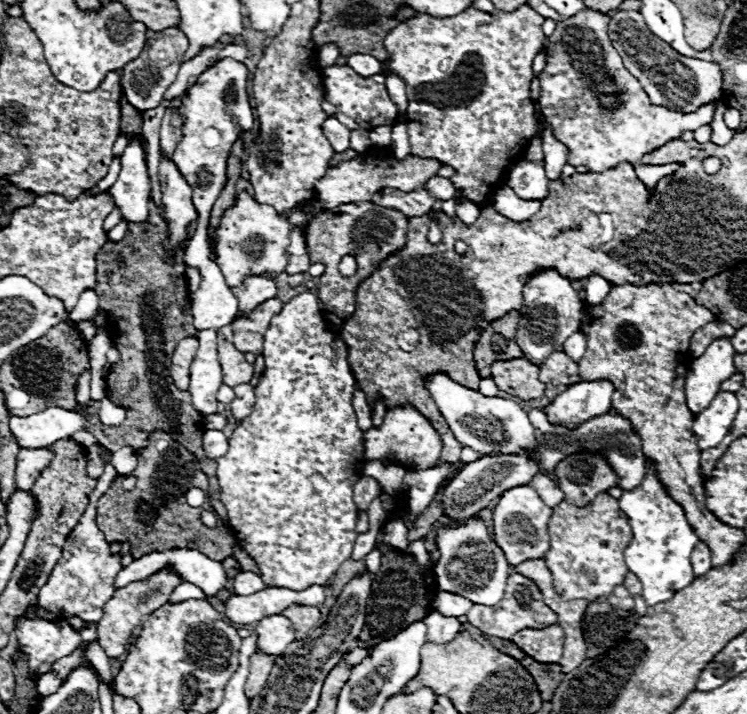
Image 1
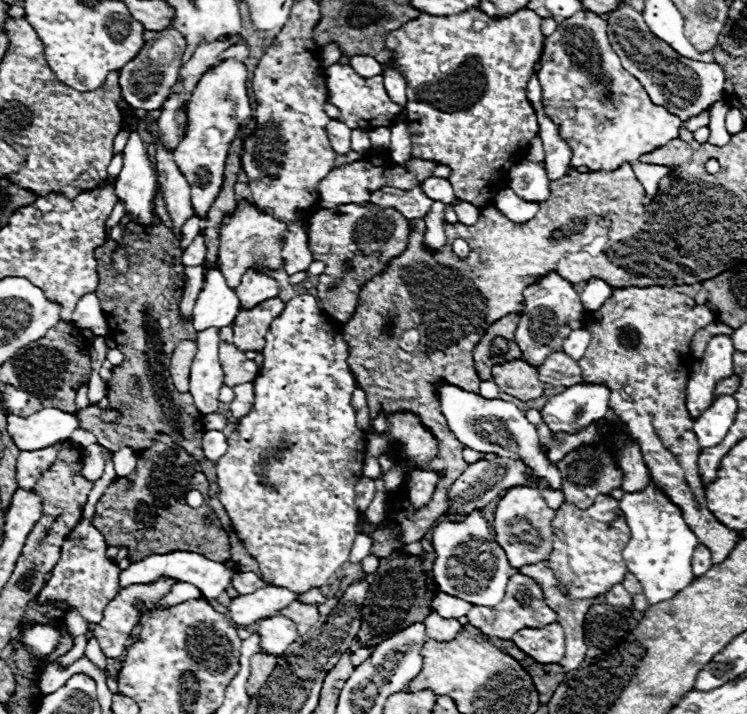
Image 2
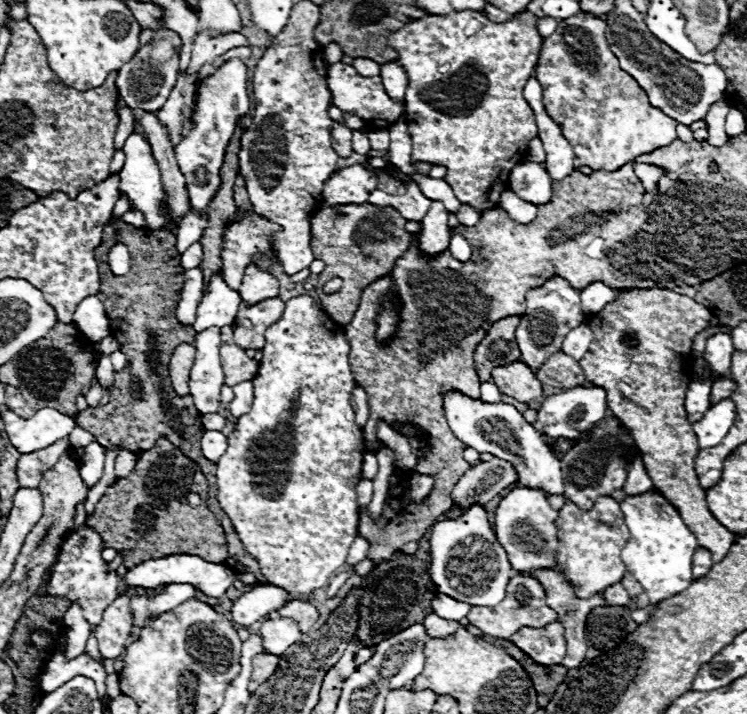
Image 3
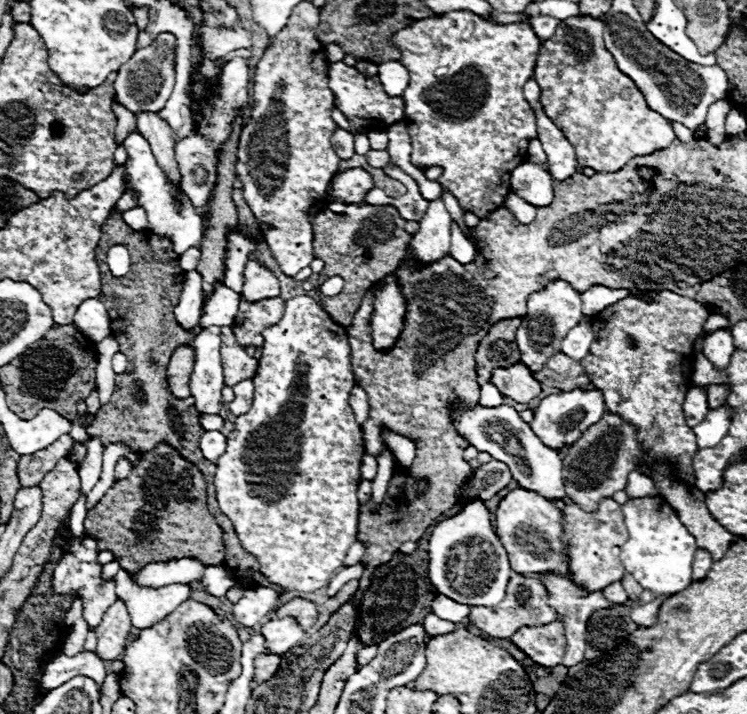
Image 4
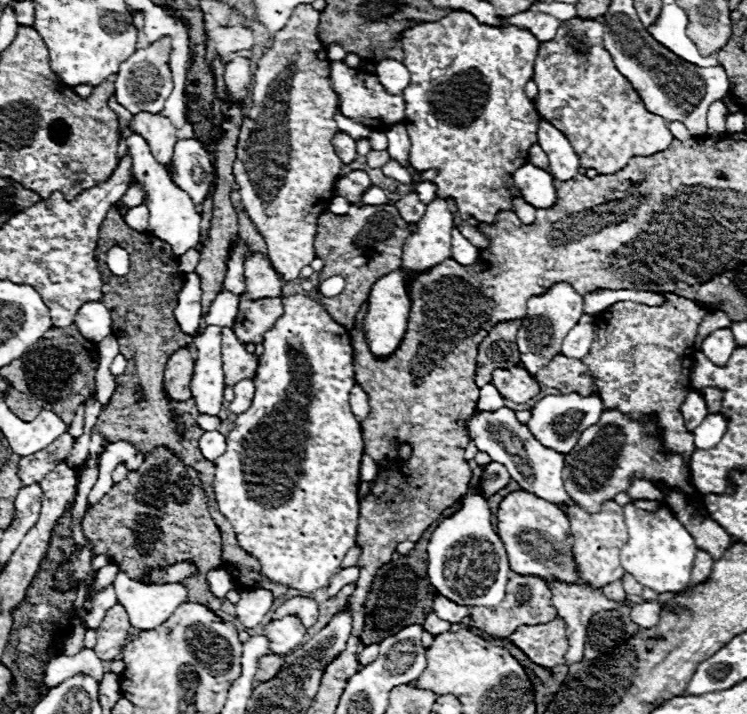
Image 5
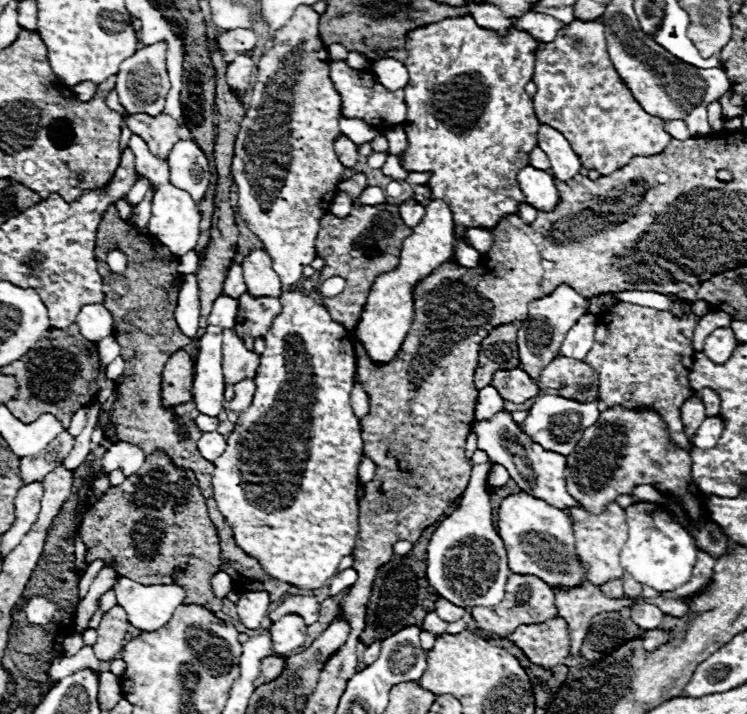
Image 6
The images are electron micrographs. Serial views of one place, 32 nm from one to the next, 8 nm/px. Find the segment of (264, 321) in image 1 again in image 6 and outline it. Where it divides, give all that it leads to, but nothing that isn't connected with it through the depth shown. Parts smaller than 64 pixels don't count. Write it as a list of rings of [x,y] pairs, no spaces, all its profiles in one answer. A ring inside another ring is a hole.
[[[248,294],[240,296],[238,316],[236,316],[236,334],[240,338],[252,336],[254,340],[266,334],[274,318],[282,312],[280,298],[252,298]]]

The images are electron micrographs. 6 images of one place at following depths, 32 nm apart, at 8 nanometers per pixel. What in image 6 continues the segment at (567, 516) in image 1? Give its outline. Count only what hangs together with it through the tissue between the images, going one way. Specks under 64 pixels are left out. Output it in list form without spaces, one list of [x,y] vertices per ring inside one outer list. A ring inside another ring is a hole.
[[[610,502],[600,514],[590,514],[584,508],[568,508],[566,512],[572,520],[572,530],[576,538],[576,556],[588,568],[584,578],[594,586],[602,586],[608,580],[622,578],[624,568],[620,566],[620,552],[628,540],[628,524],[624,510],[616,502]]]

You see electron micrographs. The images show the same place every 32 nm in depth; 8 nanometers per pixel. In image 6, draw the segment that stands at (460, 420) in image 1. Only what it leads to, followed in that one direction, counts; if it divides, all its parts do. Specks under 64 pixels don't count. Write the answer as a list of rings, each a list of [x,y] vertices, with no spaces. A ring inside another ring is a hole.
[[[502,408],[496,412],[490,420],[472,420],[470,430],[478,436],[478,450],[484,450],[494,462],[506,466],[512,480],[532,496],[538,496],[540,500],[546,500],[548,504],[554,504],[556,508],[574,508],[578,502],[566,492],[566,480],[564,480],[564,468],[566,468],[566,456],[558,452],[548,452],[540,444],[536,444],[524,430],[520,430],[518,422],[512,420],[512,412]]]

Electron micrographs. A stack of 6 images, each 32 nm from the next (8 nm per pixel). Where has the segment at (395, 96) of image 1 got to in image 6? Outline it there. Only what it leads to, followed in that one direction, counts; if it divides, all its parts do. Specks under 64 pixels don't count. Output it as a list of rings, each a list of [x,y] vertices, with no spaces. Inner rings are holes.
[[[382,58],[372,64],[372,72],[378,76],[382,86],[394,90],[402,90],[408,84],[408,70],[402,62],[394,58]]]

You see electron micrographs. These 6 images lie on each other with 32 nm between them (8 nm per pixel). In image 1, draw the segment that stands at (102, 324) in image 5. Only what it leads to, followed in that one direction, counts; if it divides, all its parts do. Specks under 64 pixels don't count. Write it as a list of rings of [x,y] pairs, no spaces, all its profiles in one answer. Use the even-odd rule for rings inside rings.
[[[84,290],[78,298],[78,304],[72,310],[72,322],[78,320],[94,320],[98,312],[98,294],[94,290]]]

